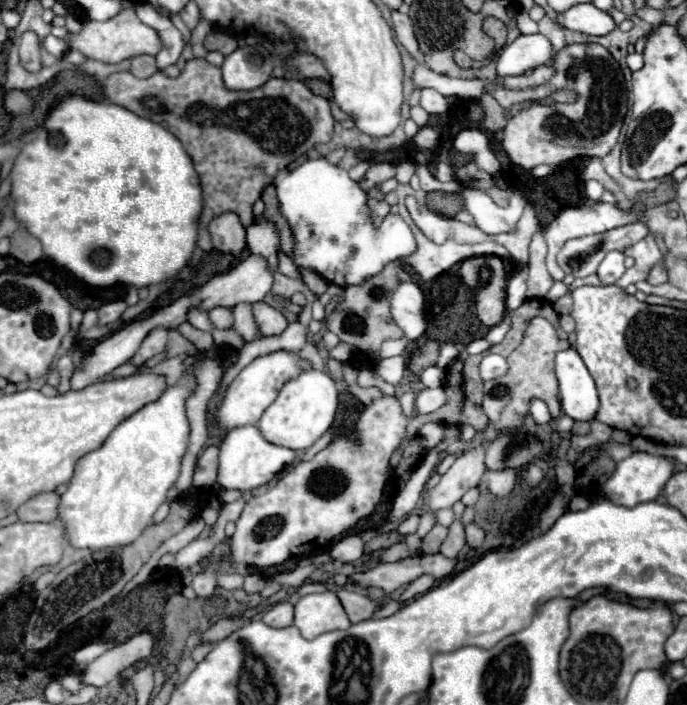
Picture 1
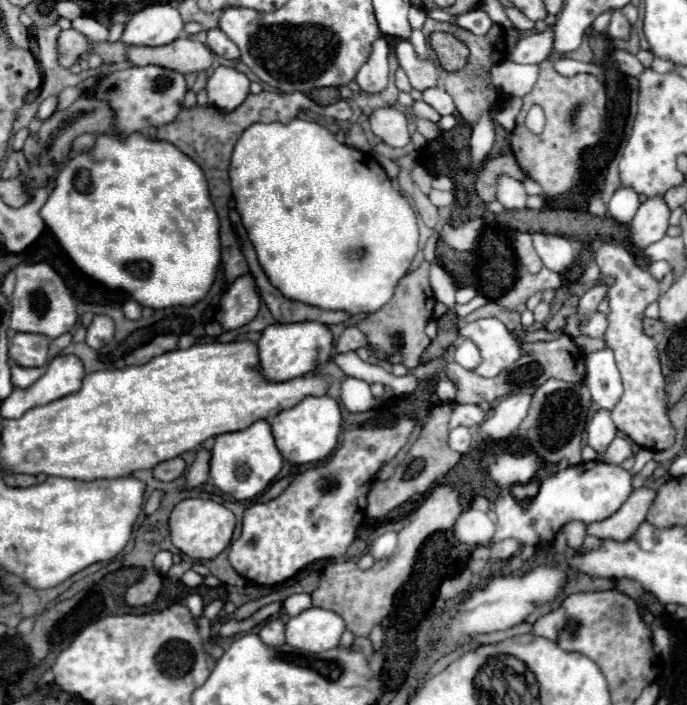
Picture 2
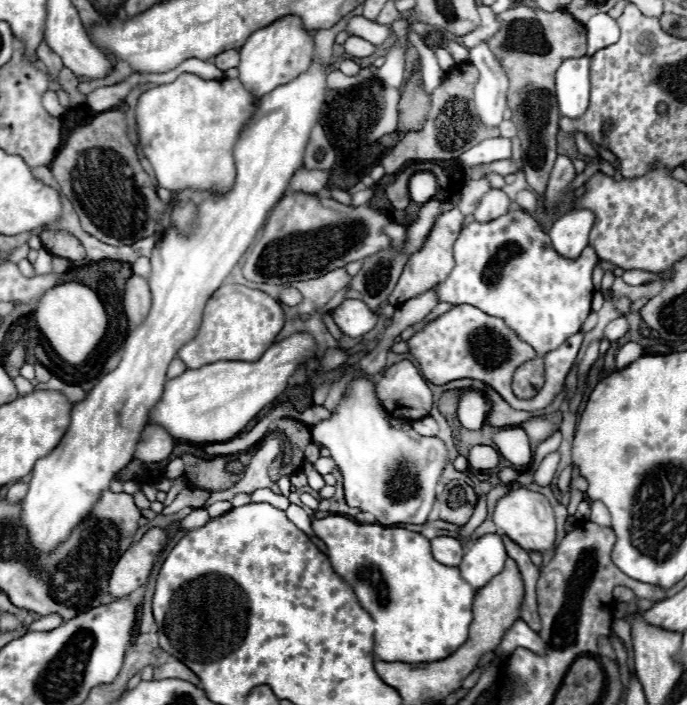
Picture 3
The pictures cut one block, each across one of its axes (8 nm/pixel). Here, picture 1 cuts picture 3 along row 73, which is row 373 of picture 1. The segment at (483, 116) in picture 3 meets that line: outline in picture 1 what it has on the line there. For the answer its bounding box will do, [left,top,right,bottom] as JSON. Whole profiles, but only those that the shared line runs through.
[480,354,506,380]

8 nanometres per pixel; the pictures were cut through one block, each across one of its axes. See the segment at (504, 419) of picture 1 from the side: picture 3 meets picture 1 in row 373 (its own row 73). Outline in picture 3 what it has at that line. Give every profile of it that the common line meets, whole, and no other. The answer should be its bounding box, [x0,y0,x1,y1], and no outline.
[488,6,586,194]

